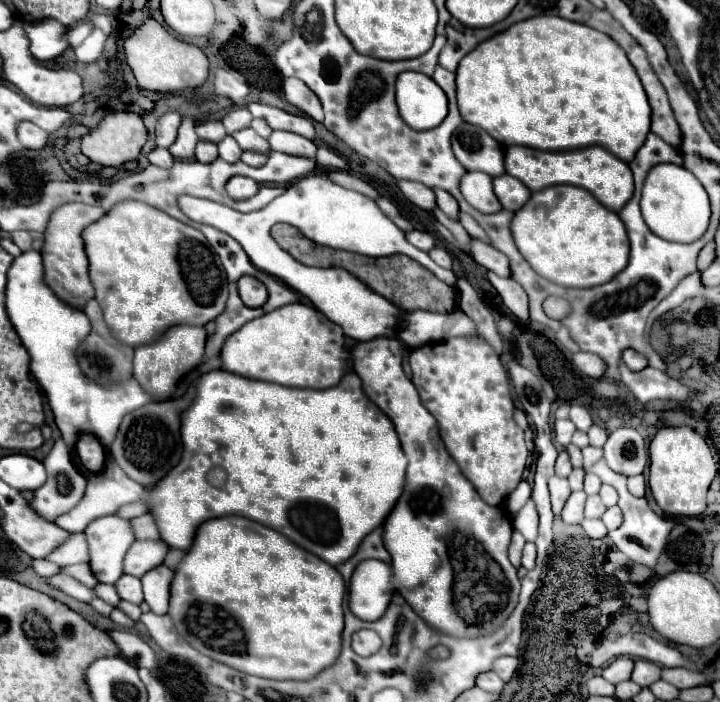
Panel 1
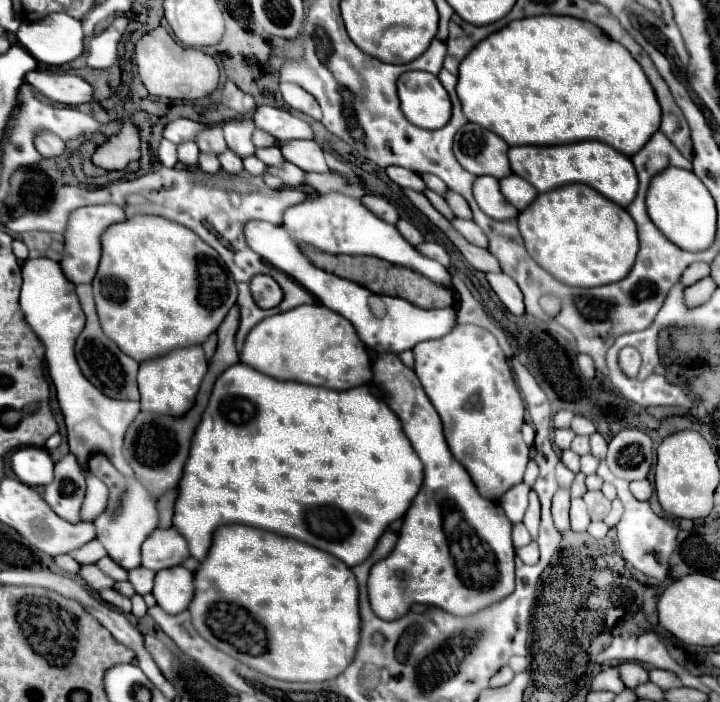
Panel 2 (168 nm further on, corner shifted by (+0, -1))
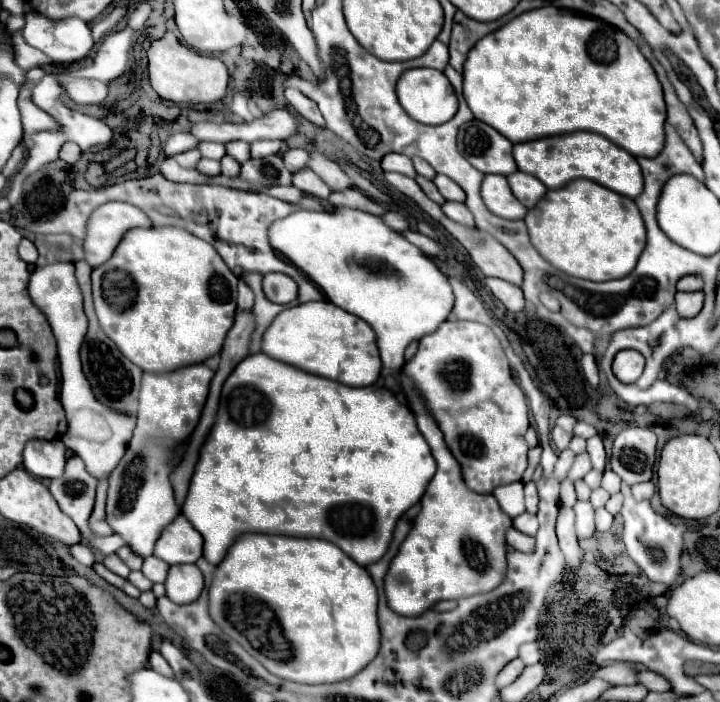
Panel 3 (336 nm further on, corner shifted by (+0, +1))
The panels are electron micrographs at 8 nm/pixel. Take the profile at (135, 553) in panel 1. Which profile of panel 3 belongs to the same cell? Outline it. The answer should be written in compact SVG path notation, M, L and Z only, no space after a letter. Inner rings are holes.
M179 515L163 529L163 535L159 535L153 555L169 565L195 563L201 557L201 547L203 537L183 515Z

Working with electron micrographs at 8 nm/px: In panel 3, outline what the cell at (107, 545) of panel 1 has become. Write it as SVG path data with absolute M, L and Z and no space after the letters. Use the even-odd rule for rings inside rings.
M205 363L185 365L167 373L143 373L137 427L125 457L109 475L107 491L107 523L113 533L121 535L131 551L143 559L153 553L153 545L163 527L179 515L169 483L171 467L165 447L183 443L193 433L207 399L211 377L213 371Z

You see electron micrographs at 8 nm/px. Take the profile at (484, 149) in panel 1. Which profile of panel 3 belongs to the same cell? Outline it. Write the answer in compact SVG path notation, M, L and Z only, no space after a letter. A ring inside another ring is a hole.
M477 119L459 127L457 149L481 173L511 175L511 171L517 171L511 153L513 143L507 137L503 137L499 131Z

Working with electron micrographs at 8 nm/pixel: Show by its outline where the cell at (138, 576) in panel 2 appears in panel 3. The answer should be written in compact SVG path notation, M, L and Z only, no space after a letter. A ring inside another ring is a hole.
M147 557L141 567L141 573L153 583L163 583L167 577L167 571L169 571L169 565L157 557Z

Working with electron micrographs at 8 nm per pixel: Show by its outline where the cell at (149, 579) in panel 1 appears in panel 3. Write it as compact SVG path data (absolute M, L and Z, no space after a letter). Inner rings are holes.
M171 565L165 579L165 595L179 605L195 601L203 591L203 575L197 565Z

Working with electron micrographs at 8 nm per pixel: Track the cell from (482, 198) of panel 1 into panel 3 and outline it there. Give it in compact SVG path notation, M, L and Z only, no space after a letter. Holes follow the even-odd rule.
M485 175L481 185L481 197L487 209L497 217L523 219L527 213L527 209L511 193L507 177L503 175Z

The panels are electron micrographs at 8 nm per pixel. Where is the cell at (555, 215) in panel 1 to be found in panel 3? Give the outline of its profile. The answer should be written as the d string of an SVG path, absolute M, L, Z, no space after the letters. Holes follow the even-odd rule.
M575 179L561 189L547 191L545 197L527 211L525 225L529 229L533 247L539 251L539 255L545 255L547 263L571 277L583 277L589 281L611 281L629 275L645 247L645 225L633 199L627 199L589 179Z

